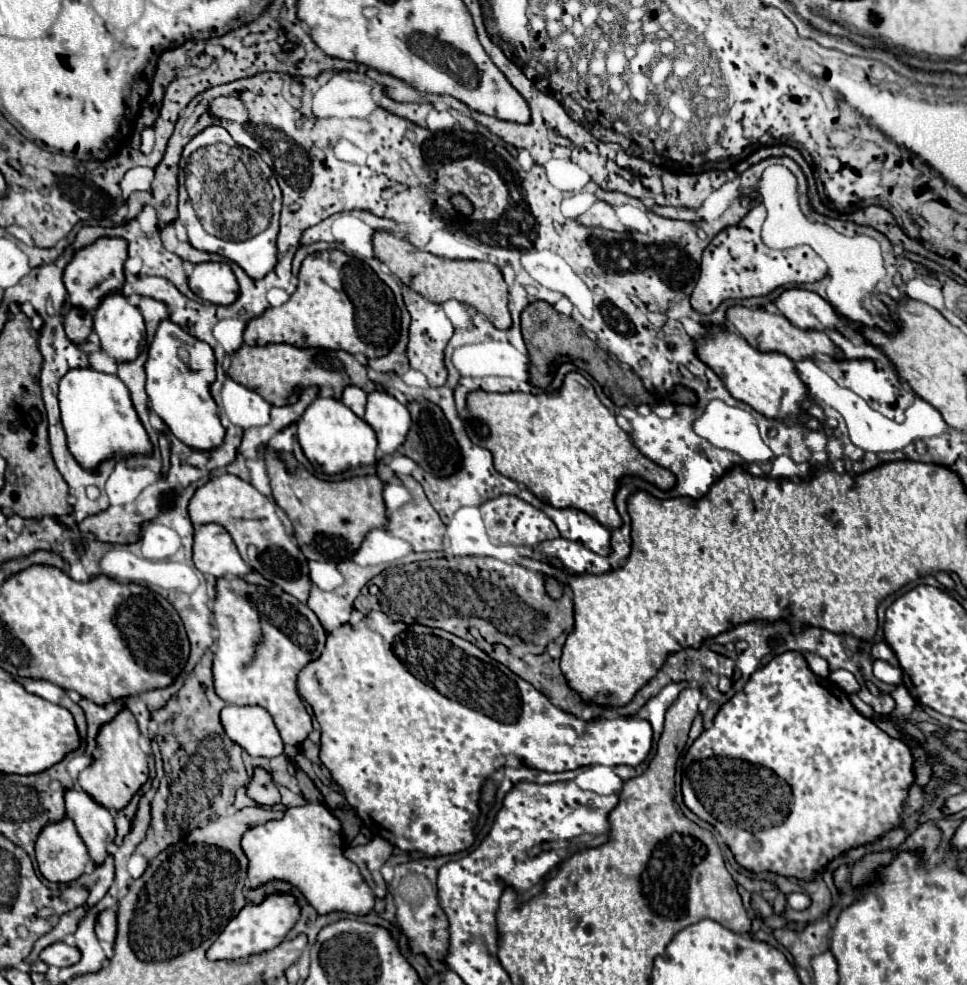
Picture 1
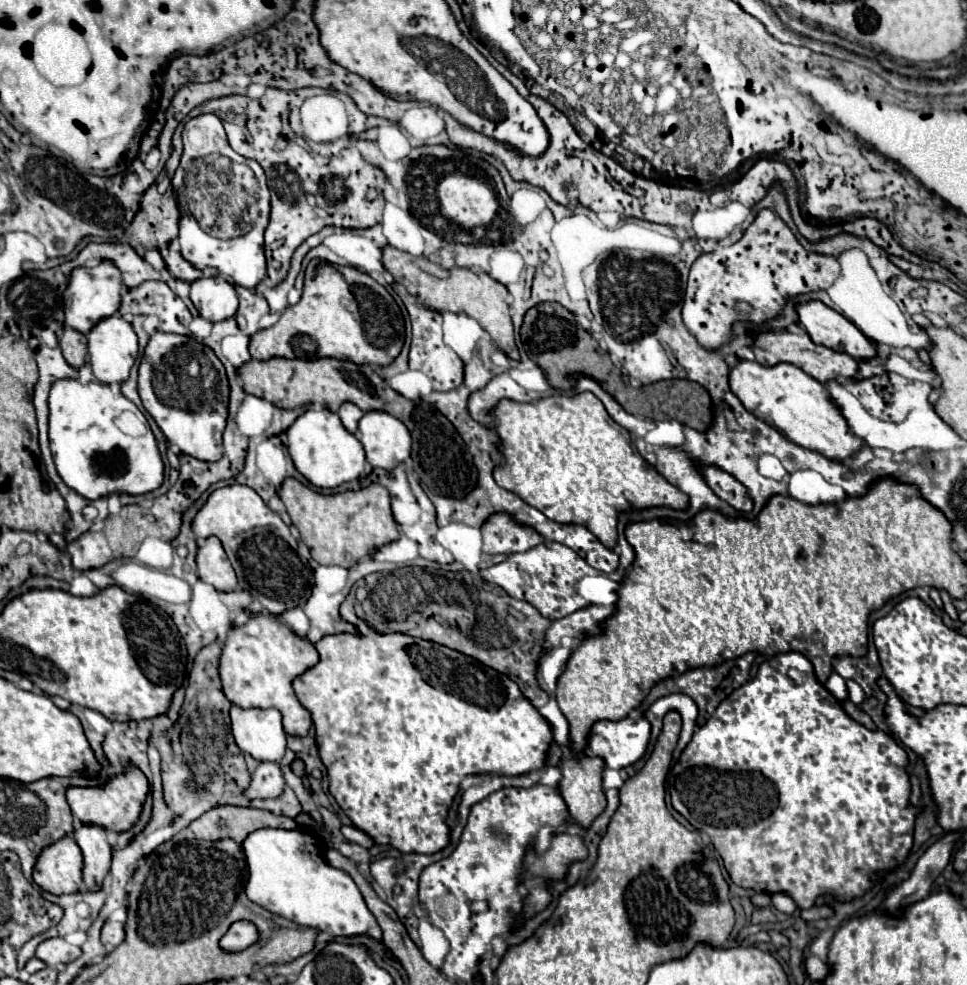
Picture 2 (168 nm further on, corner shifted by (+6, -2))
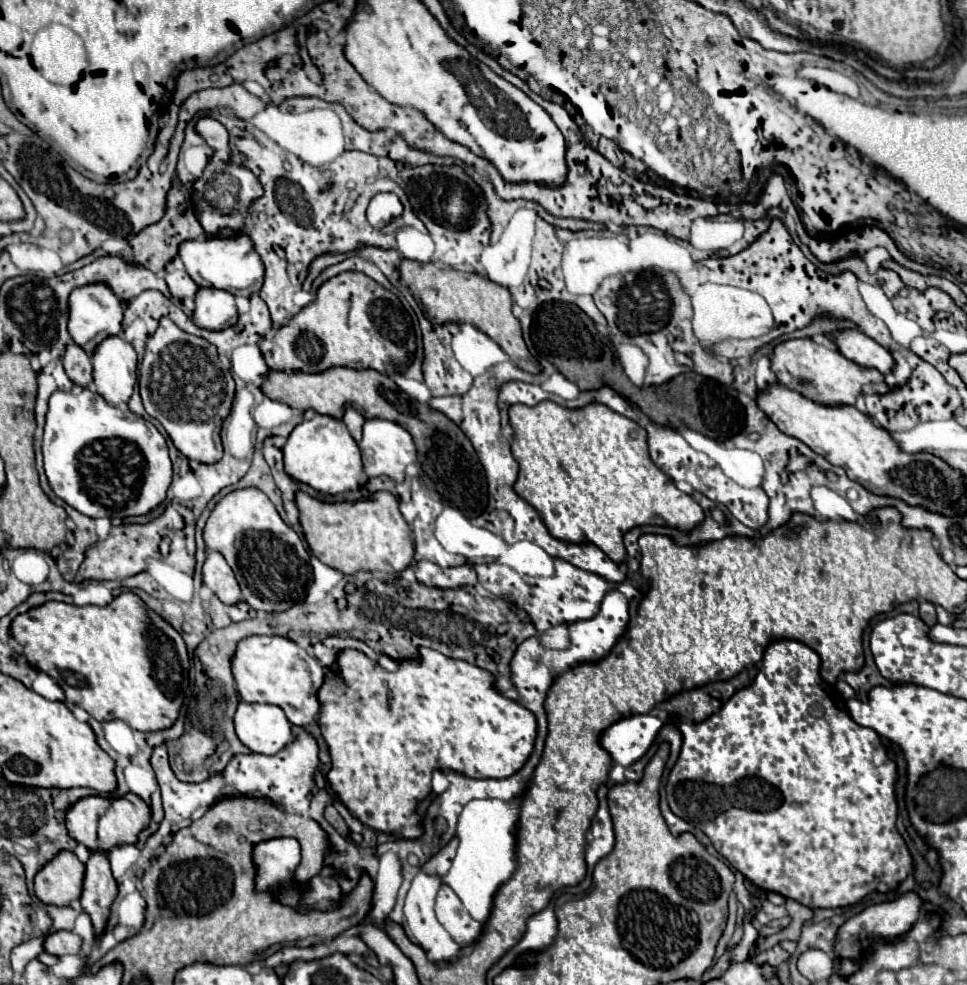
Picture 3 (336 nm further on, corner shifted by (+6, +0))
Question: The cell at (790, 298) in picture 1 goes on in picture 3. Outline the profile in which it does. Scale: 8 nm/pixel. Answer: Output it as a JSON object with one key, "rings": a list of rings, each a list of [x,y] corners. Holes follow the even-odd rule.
{"rings":[[[845,329],[837,335],[831,335],[831,339],[839,345],[839,351],[857,365],[873,367],[883,375],[891,373],[895,367],[891,351],[857,329]]]}

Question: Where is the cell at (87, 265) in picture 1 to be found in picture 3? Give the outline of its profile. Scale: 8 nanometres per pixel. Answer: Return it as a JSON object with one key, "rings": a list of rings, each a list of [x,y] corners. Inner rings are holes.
{"rings":[[[101,283],[75,289],[69,297],[69,335],[73,343],[83,347],[89,355],[93,355],[93,351],[103,339],[121,333],[121,319],[123,319],[121,301],[113,295],[113,291],[109,291],[109,287]]]}

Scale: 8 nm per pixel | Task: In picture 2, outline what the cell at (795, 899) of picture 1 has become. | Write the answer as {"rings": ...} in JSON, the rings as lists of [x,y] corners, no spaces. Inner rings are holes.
{"rings":[[[773,893],[771,901],[773,901],[773,907],[783,913],[795,913],[795,909],[797,909],[795,901],[787,893]]]}

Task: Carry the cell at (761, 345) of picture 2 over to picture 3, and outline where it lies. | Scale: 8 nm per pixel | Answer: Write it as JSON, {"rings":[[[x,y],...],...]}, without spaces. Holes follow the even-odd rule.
{"rings":[[[791,339],[791,341],[779,343],[775,347],[771,369],[787,389],[797,391],[803,397],[827,407],[855,405],[865,385],[883,383],[883,375],[877,369],[859,367],[857,363],[845,359],[839,351],[831,351],[815,343],[813,339]]]}

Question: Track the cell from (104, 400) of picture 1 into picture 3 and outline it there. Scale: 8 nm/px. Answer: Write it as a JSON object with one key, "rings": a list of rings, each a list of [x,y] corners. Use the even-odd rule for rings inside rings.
{"rings":[[[91,389],[51,395],[43,435],[43,467],[53,493],[93,519],[147,515],[165,501],[173,477],[167,443],[157,427],[111,407]]]}

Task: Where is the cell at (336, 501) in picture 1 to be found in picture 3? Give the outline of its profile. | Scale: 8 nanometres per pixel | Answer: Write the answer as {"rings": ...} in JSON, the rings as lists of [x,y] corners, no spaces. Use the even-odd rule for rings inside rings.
{"rings":[[[377,491],[375,497],[355,503],[321,503],[307,493],[297,493],[295,503],[301,513],[305,541],[321,563],[345,575],[357,571],[401,573],[413,563],[411,529],[399,511],[397,499],[389,491]]]}

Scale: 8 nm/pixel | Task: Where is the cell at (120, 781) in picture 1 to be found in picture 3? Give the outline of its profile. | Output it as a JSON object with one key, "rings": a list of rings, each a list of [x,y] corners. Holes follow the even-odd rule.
{"rings":[[[127,793],[121,799],[113,797],[85,797],[77,801],[67,813],[67,831],[69,835],[85,845],[89,851],[103,851],[109,853],[113,847],[137,843],[139,833],[149,825],[151,811],[143,799],[133,793]]]}

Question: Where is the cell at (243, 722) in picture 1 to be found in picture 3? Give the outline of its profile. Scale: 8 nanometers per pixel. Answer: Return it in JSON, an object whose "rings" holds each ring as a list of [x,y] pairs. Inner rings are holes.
{"rings":[[[241,701],[235,713],[235,731],[253,753],[275,755],[291,741],[291,723],[277,705]]]}

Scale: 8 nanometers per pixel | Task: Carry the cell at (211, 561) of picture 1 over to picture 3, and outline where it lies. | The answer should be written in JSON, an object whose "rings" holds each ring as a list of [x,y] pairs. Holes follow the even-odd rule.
{"rings":[[[209,553],[203,565],[203,583],[225,603],[237,605],[241,601],[241,589],[233,575],[233,569],[225,563],[221,553]]]}

